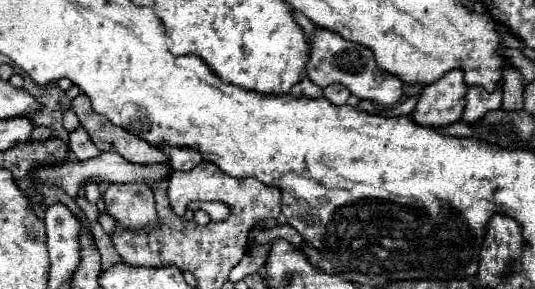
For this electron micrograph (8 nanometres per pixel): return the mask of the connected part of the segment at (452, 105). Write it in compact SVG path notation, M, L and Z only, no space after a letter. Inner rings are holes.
M453 69L439 81L427 85L413 109L413 121L423 127L445 127L461 121L467 85L463 71Z

